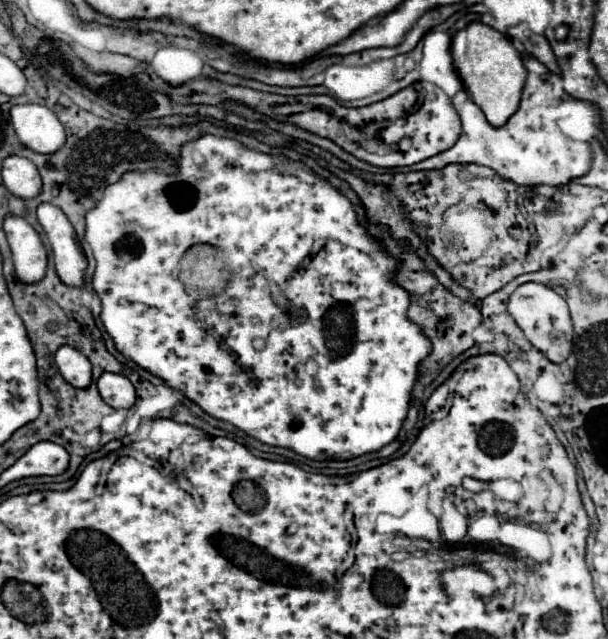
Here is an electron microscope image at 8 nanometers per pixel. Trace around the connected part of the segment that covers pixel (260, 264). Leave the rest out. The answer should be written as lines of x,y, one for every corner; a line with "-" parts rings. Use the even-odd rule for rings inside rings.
207,133
191,143
183,143
181,157
179,157
179,169
173,175
167,175
159,169
123,173
119,181
105,187
103,197
95,203
91,211
87,211
85,223
87,223
85,241
91,245
95,261
97,261
91,283
93,283
95,293
101,299
103,327
113,337
117,351
133,359
145,371
161,377
165,383
169,383
169,387
179,389
187,399
197,403
207,415
229,421
231,425
245,431
249,437
259,439
261,443
275,445
275,447
287,447
315,461
327,461
327,459
345,461
345,459
353,459
365,453
373,453
389,445
399,435
403,421
407,419
411,391
417,381
419,363
431,353
431,341
423,335
423,329
417,323
411,323
411,319
407,317
407,309
411,305
409,293
395,281
399,261
383,249
381,241
373,239
365,231
365,227
359,225
355,205
337,187
333,187
329,181
313,173
305,163
291,161
285,155
259,153
231,137
217,137
217,135
-
195,243
209,243
209,245
219,247
225,255
229,255
229,261
233,265
233,281
229,283
227,291
223,295
199,301
197,313
191,309
195,301
187,295
185,287
181,285
179,269
177,269
181,255
-
271,281
275,281
277,289
281,289
281,295
277,297
283,297
283,299
275,299
-
255,337
261,337
267,341
265,349
261,351
253,349

